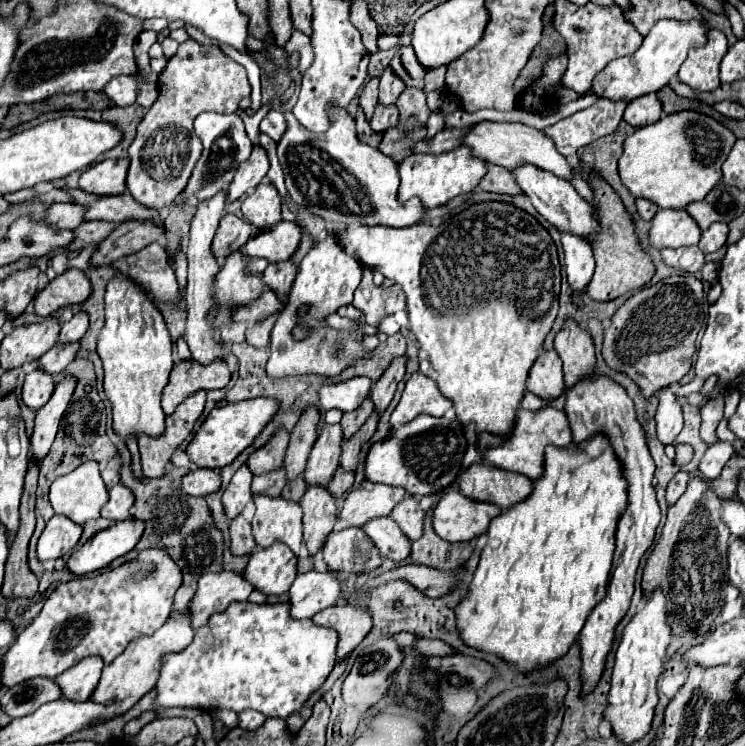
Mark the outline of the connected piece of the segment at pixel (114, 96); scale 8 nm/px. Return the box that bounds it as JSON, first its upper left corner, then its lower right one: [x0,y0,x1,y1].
[104,75,142,107]

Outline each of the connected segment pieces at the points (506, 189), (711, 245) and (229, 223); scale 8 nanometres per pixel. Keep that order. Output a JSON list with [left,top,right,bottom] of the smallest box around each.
[[480,163,520,193],[698,223,728,253],[212,215,252,259]]

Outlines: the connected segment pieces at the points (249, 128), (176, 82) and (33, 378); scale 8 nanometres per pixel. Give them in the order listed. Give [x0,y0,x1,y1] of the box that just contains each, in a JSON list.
[[241,104,270,146],[126,37,250,209],[22,367,54,409]]

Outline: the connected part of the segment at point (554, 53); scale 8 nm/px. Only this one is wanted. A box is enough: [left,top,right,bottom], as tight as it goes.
[514,4,566,93]

